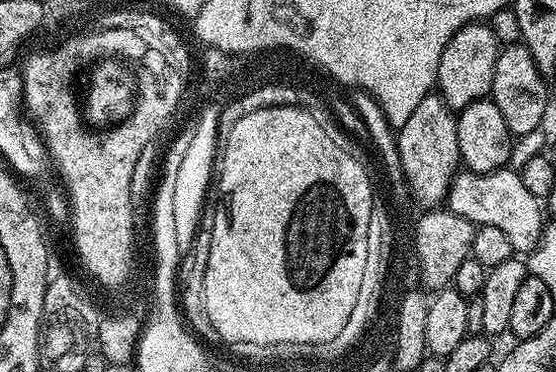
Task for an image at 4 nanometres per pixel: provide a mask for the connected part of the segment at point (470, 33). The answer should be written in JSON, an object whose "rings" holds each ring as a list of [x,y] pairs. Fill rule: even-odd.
{"rings":[[[482,21],[462,26],[453,36],[453,40],[445,44],[445,52],[441,52],[441,64],[437,68],[437,90],[452,110],[464,110],[469,104],[490,95],[493,68],[497,64],[500,49],[498,36],[491,30],[490,25]]]}

